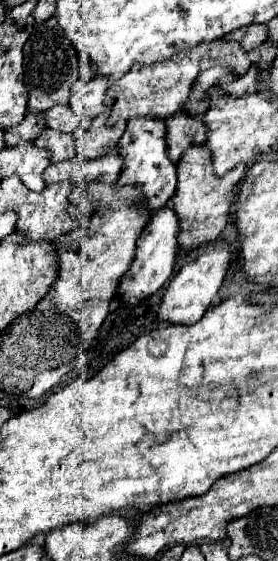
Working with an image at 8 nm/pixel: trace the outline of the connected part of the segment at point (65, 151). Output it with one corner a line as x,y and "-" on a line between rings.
44,129
40,139
36,139
36,147
50,151
50,163
66,161
74,155
72,135
62,135
60,131
52,131
52,129

